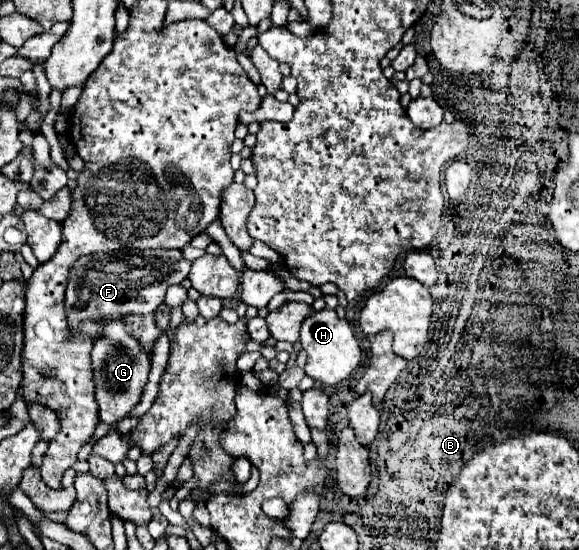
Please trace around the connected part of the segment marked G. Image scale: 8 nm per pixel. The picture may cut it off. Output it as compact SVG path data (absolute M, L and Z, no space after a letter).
M118 316L106 320L102 336L94 340L90 360L96 382L96 402L100 408L100 420L106 424L114 424L122 420L140 402L144 384L148 382L150 374L150 356L146 348L128 332L124 316Z

